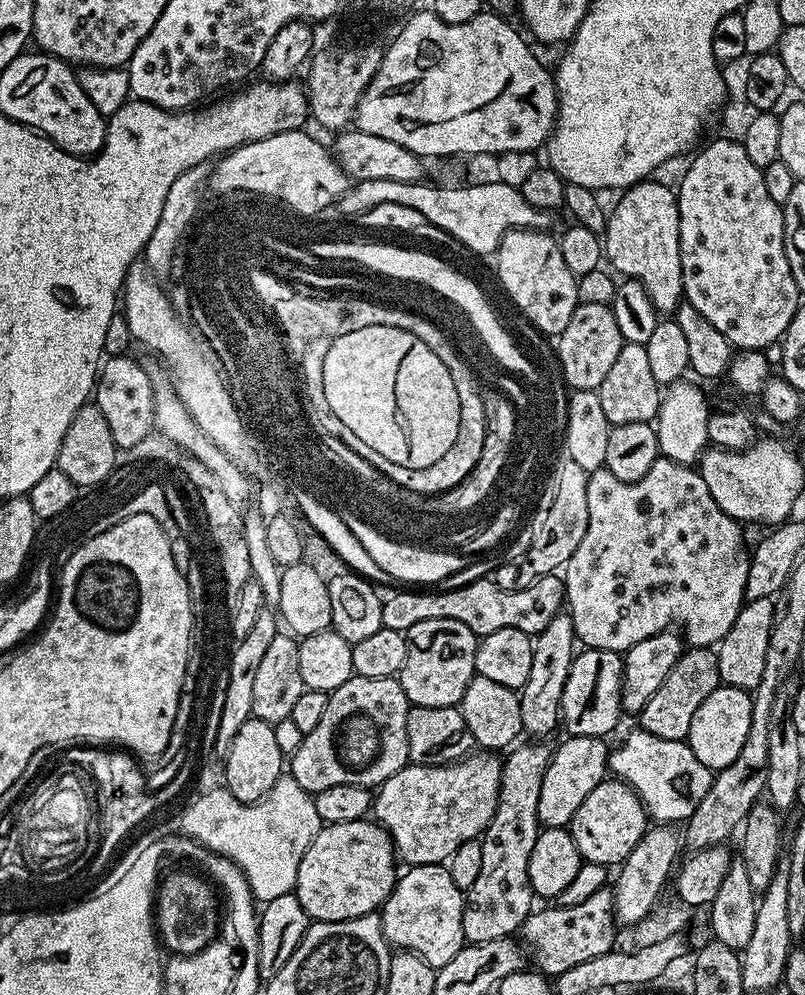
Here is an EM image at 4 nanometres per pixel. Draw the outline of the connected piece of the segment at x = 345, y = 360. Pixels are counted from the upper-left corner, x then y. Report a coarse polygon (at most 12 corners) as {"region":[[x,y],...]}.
{"region":[[392,323],[330,346],[318,380],[355,436],[430,467],[460,433],[441,353]]}

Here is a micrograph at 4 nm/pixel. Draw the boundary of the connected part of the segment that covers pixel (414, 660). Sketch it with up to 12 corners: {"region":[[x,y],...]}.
{"region":[[454,618],[406,633],[409,705],[455,708],[476,675],[478,637]]}

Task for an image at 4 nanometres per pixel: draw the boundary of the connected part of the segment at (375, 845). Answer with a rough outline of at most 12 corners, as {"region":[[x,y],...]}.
{"region":[[375,819],[324,824],[294,889],[316,922],[373,915],[398,857]]}

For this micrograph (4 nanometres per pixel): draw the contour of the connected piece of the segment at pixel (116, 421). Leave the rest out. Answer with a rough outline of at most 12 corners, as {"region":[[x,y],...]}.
{"region":[[131,355],[101,363],[94,402],[117,449],[156,428],[148,372]]}

